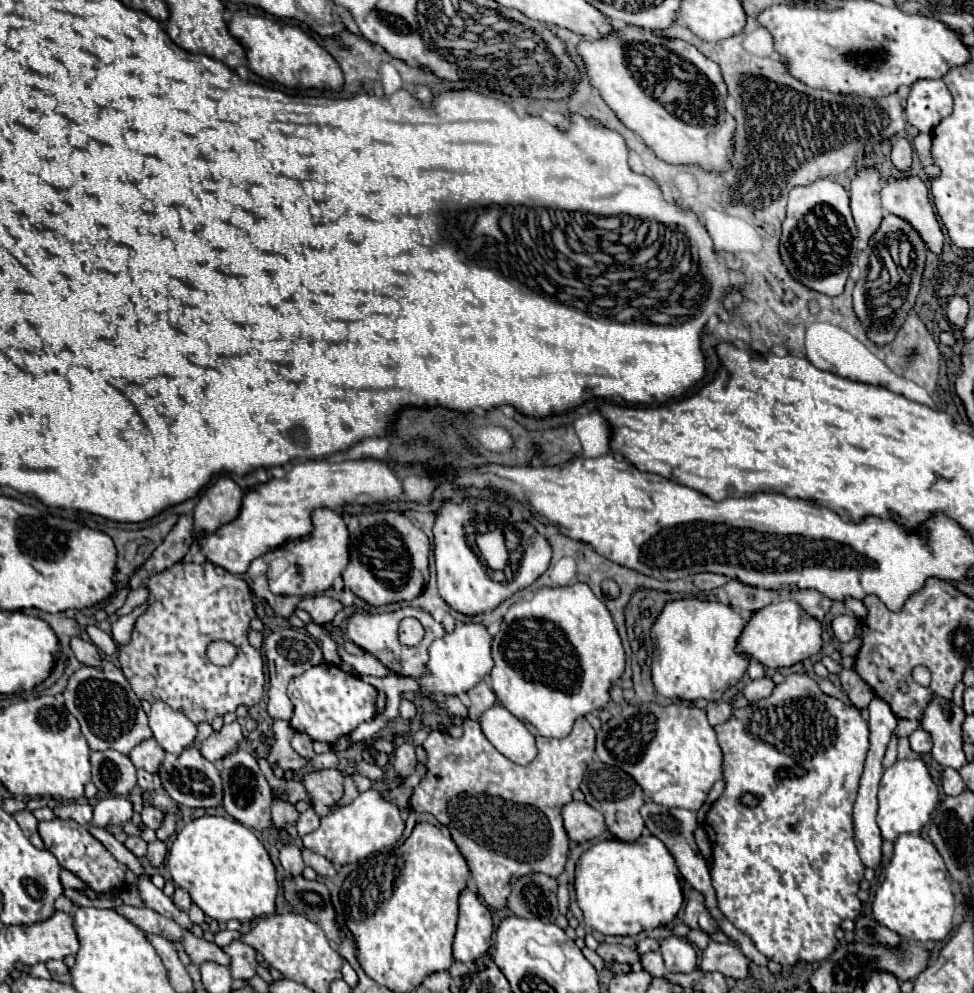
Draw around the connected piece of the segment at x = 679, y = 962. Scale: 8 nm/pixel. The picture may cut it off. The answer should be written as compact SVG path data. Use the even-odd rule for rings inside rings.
M680 937L664 939L660 943L660 953L670 973L690 973L696 969L696 951L686 939Z

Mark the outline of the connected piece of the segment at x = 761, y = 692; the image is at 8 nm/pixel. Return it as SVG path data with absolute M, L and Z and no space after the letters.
M762 677L762 679L748 681L748 683L744 685L744 689L742 689L742 695L744 695L744 697L750 701L750 703L756 703L756 701L760 701L760 699L768 697L768 695L772 693L772 689L774 689L772 679Z

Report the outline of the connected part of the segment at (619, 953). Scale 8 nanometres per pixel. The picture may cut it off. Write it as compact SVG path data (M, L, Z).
M600 943L596 953L600 957L604 957L604 961L616 961L616 963L636 963L638 961L638 953L630 947L624 947L624 945Z

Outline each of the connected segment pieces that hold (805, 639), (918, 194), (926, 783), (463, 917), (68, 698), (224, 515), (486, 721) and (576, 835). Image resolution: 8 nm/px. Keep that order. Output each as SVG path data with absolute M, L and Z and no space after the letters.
M780 601L760 609L744 627L744 633L738 639L738 651L760 661L768 669L790 667L798 661L804 661L822 649L822 623L804 613L796 601Z
M890 177L882 189L882 207L908 221L932 253L942 253L944 235L936 221L928 187L918 177Z
M902 759L888 767L880 779L878 787L878 815L876 823L882 837L896 841L902 833L918 833L928 821L938 805L938 787L932 781L922 759Z
M468 887L460 893L458 905L460 917L452 951L456 961L468 963L482 957L490 949L492 915L482 899Z
M102 659L100 669L82 665L78 671L74 671L64 689L64 703L66 709L80 721L82 735L86 737L92 751L114 749L128 755L140 741L152 737L140 697L136 697L128 685L122 669L108 659Z
M218 477L194 507L194 529L214 533L220 525L230 523L242 505L244 491L230 479Z
M494 705L480 717L488 741L516 765L528 765L536 757L536 741L526 725L502 705Z
M570 801L562 807L564 829L574 843L592 841L604 833L606 823L604 817L590 807L586 801Z

